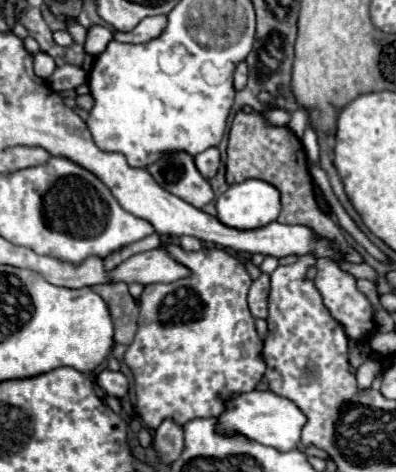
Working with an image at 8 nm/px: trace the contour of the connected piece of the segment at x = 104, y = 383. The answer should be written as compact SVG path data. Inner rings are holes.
M103 369L99 375L97 375L97 383L99 387L111 395L111 397L125 397L127 391L129 391L129 383L127 383L127 377L121 373L121 371L109 371L109 369Z

